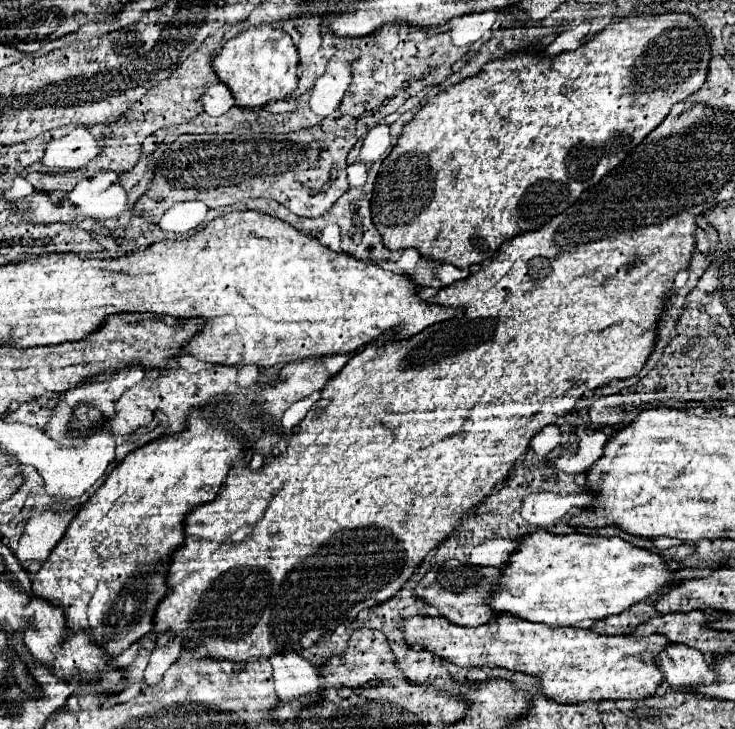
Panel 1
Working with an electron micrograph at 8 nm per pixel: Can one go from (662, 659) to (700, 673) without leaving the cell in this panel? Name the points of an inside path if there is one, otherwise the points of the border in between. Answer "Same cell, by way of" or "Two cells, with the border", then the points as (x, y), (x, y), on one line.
Same cell, by way of (667, 667)

